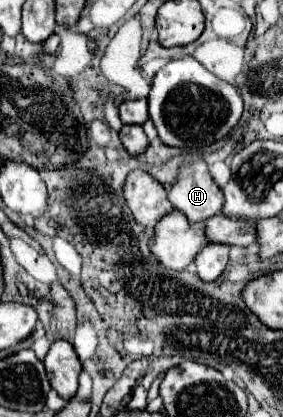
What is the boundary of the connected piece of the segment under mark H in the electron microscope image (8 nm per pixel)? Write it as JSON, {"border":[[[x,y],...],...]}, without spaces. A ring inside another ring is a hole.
{"border":[[[195,160],[179,168],[179,176],[169,190],[169,200],[189,222],[201,222],[221,212],[223,192],[211,178],[207,164]]]}

